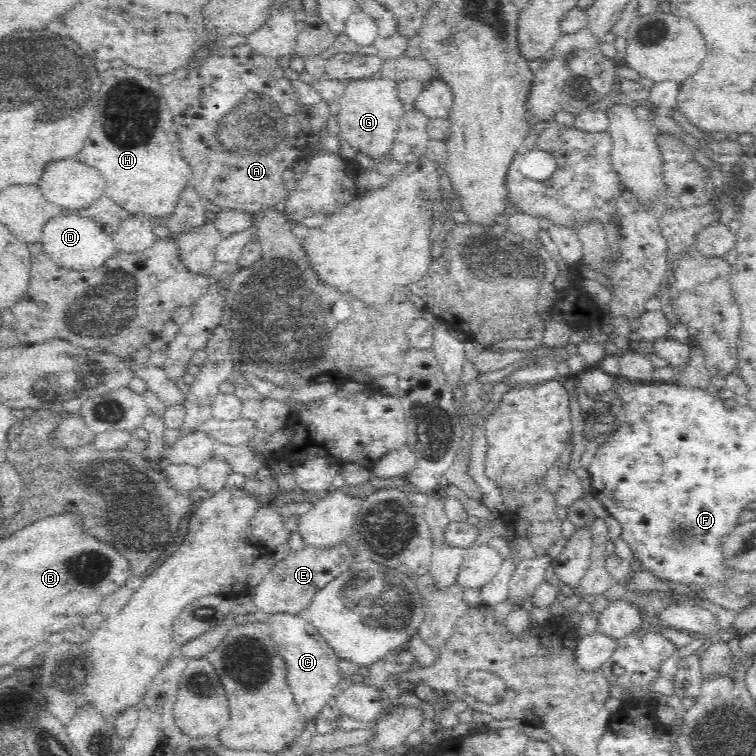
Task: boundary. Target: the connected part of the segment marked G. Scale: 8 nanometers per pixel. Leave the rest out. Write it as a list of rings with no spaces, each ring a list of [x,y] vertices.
[[[372,77],[345,82],[345,92],[339,98],[337,124],[340,138],[345,145],[351,146],[356,152],[363,152],[375,159],[381,159],[392,148],[400,122],[408,112],[408,105],[398,97],[396,80],[374,80]]]

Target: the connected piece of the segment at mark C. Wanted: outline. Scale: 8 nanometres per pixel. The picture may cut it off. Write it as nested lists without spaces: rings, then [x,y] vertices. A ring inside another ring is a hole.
[[[276,613],[269,616],[269,625],[274,641],[280,643],[280,655],[286,660],[287,675],[297,707],[301,713],[314,720],[316,716],[328,710],[328,702],[336,695],[336,686],[342,678],[338,668],[340,658],[328,645],[323,634],[304,615],[290,613]]]

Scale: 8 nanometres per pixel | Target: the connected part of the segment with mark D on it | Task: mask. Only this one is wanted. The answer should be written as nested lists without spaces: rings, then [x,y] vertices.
[[[56,216],[46,224],[41,243],[56,264],[71,271],[100,268],[118,250],[111,235],[102,232],[94,220],[82,216]]]

